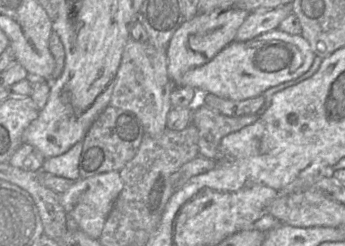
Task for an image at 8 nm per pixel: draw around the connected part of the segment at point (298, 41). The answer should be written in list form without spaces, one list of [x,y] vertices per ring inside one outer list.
[[[274,29],[254,39],[233,41],[208,63],[182,75],[176,87],[192,87],[201,94],[211,93],[231,100],[245,100],[262,95],[267,89],[297,79],[313,64],[316,54],[302,35]]]

